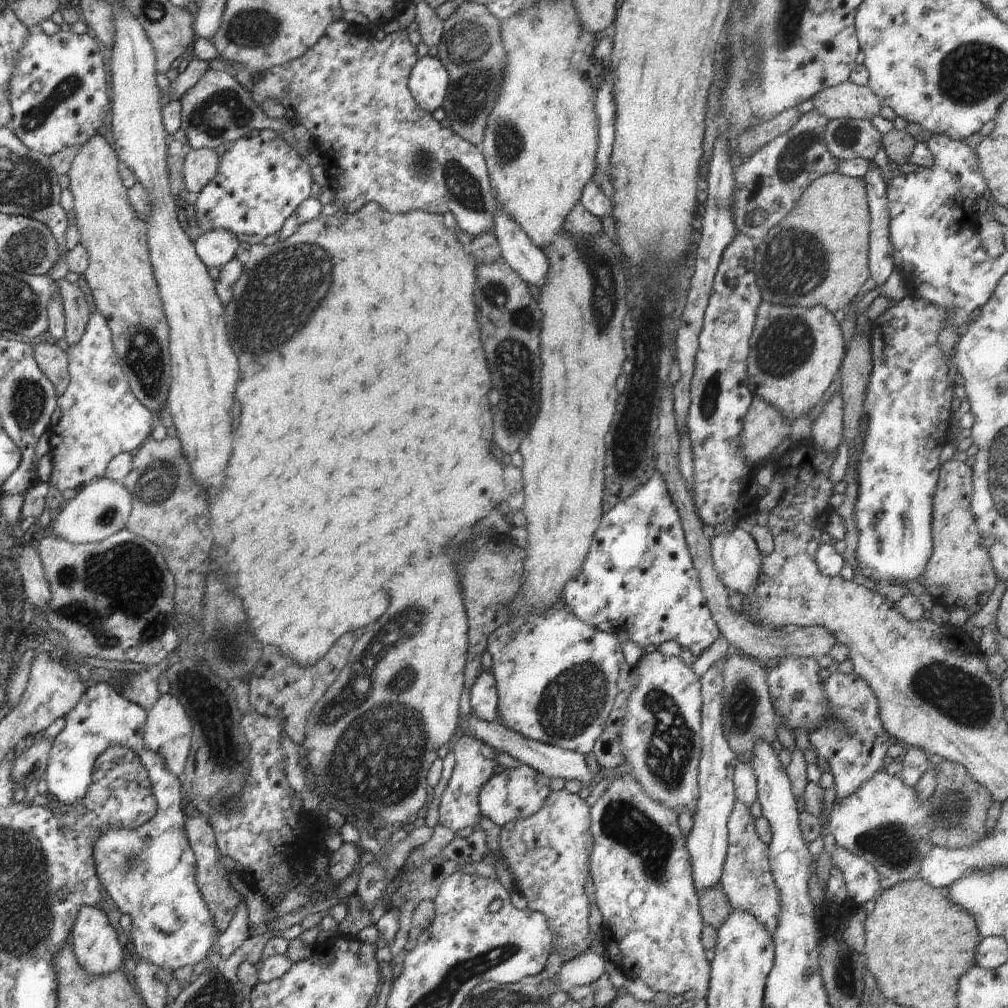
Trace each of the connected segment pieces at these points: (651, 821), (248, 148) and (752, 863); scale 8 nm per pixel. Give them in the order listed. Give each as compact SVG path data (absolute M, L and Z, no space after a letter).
M620 774L616 780L600 798L590 807L590 835L592 841L592 854L590 857L590 871L592 881L596 887L596 904L602 914L601 935L606 946L606 961L610 966L618 968L626 977L642 978L646 986L650 986L654 992L664 992L664 994L674 994L680 996L688 990L694 990L698 994L707 994L708 982L710 980L711 963L706 959L706 952L701 941L702 929L705 922L700 914L699 895L692 882L691 858L686 848L687 839L678 826L677 813L670 810L668 806L662 806L660 802L654 802L640 783L632 774Z
M272 129L249 130L246 136L228 145L225 154L219 157L216 176L200 194L193 197L196 224L202 233L220 228L232 232L240 243L261 243L264 238L280 232L284 222L294 216L298 206L313 196L312 182L309 163L288 145L281 134Z
M736 800L727 822L727 856L723 864L720 879L721 889L726 893L731 908L748 911L760 926L764 926L770 938L776 940L776 928L780 916L780 890L777 890L772 870L770 868L770 850L764 844L754 826L754 818L749 812L749 807Z

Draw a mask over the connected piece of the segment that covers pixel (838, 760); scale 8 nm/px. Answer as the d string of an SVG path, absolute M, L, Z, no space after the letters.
M832 673L825 679L824 691L828 698L828 722L824 720L818 730L808 732L809 742L816 753L816 758L823 758L828 771L834 776L836 796L834 802L840 802L852 796L864 782L885 769L889 763L886 750L892 744L892 736L884 728L879 717L878 702L874 690L864 678L856 673Z

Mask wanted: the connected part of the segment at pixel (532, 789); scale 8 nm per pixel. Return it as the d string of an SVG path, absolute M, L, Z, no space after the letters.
M522 763L518 764L516 768L506 768L504 772L492 776L478 795L475 795L478 799L478 810L481 815L490 818L496 826L501 827L512 820L528 818L528 816L536 814L536 811L540 810L540 806L544 806L548 794L551 793L550 780L551 778L546 778L544 774L540 774Z

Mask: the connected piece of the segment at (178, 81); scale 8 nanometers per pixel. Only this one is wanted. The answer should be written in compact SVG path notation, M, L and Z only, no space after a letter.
M192 55L187 62L183 63L178 77L170 82L170 92L164 94L160 90L160 104L166 106L170 101L179 101L204 76L209 69L209 62Z

